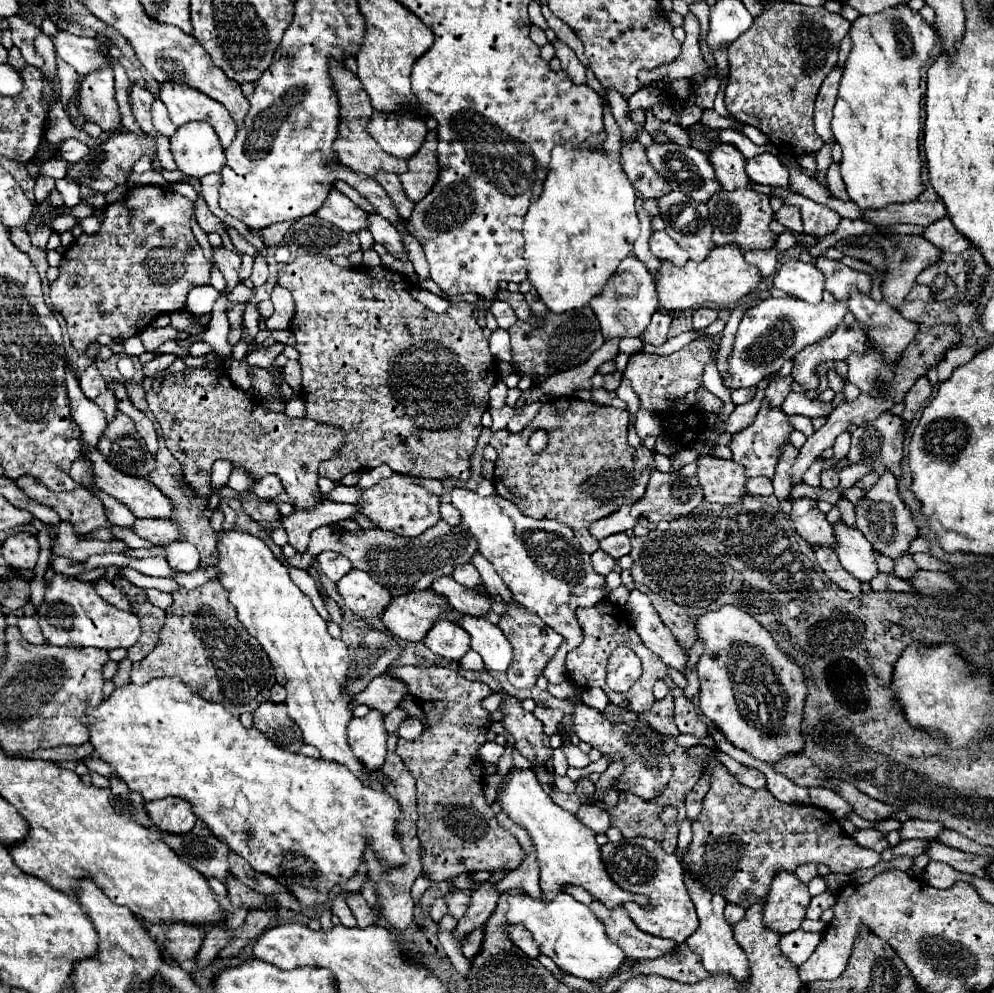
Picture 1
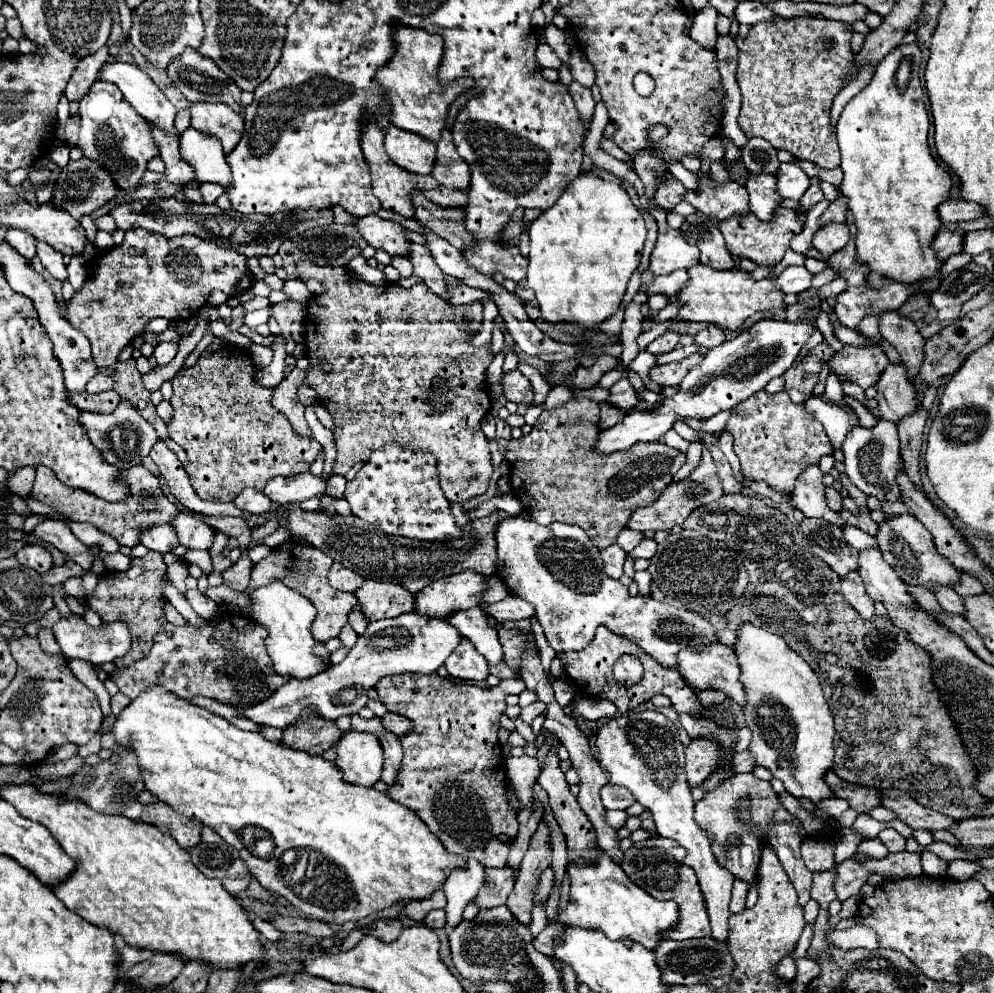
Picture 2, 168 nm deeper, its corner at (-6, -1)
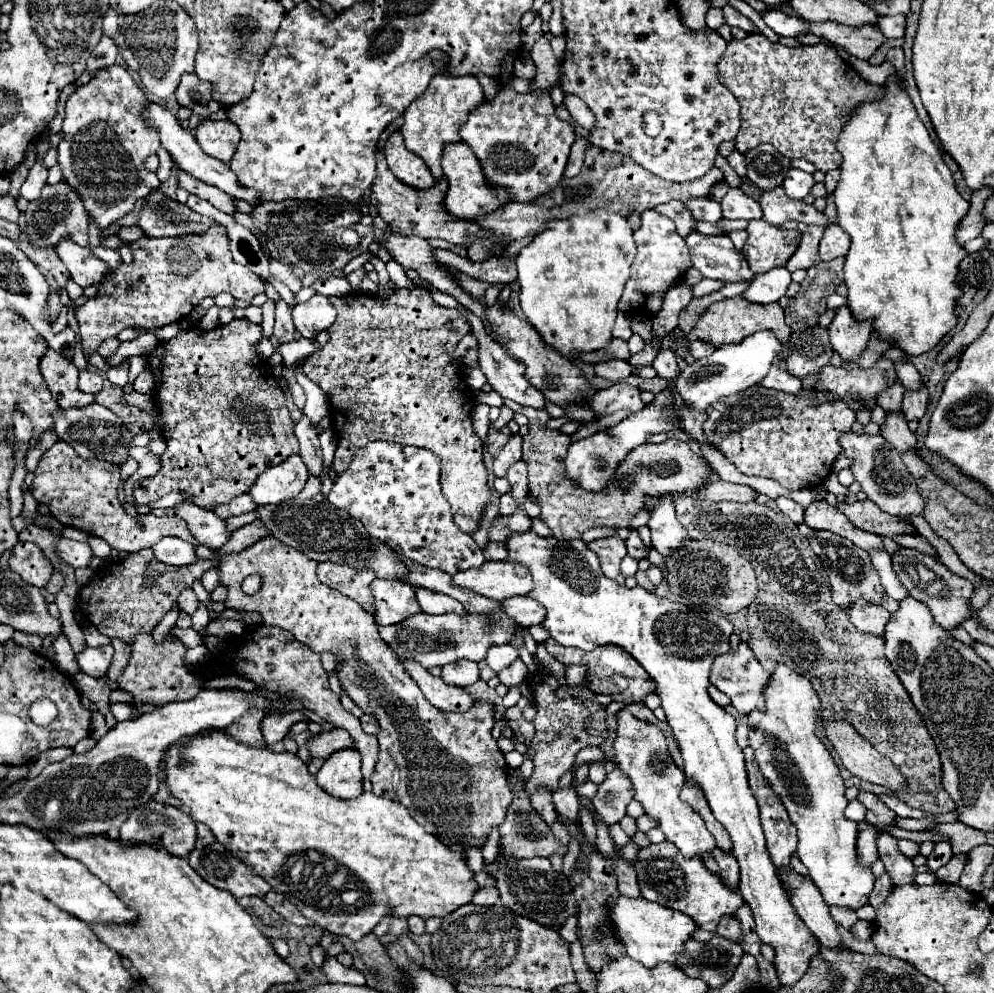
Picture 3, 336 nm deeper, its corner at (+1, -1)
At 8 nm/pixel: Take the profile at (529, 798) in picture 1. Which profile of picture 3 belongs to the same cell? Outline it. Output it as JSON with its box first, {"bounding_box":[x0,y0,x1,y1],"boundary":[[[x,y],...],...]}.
{"bounding_box":[612,897,698,969],"boundary":[[[618,897],[612,901],[612,923],[618,939],[624,943],[626,953],[646,965],[648,969],[656,967],[658,963],[674,963],[676,955],[684,951],[684,943],[692,937],[692,933],[698,929],[696,921],[688,915],[662,907],[658,903],[650,903],[646,899],[628,899]]]}

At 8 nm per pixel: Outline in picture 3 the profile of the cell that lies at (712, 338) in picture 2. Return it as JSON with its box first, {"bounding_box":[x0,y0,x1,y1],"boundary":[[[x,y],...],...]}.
{"bounding_box":[690,339,714,359],"boundary":[[[694,339],[694,341],[690,343],[690,353],[692,353],[694,359],[702,359],[702,357],[712,355],[712,353],[714,353],[714,347],[712,347],[712,345],[706,345],[706,341]]]}

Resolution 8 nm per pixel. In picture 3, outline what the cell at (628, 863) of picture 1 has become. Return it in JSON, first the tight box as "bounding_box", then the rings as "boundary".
{"bounding_box":[634,841,744,941],"boundary":[[[664,841],[658,845],[652,843],[640,849],[640,861],[634,867],[640,877],[642,897],[694,917],[694,921],[698,921],[698,933],[694,933],[694,939],[698,941],[708,941],[716,933],[720,919],[734,917],[736,911],[744,905],[742,895],[722,885],[720,877],[708,871],[698,857],[684,859],[670,841]]]}

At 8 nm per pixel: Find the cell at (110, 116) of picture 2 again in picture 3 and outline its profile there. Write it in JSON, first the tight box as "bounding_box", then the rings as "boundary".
{"bounding_box":[56,65,160,231],"boundary":[[[120,65],[104,67],[100,69],[98,77],[90,79],[90,83],[78,87],[66,101],[66,117],[62,125],[62,141],[56,147],[58,153],[58,165],[62,169],[62,181],[66,181],[84,203],[84,209],[88,217],[94,221],[94,225],[104,231],[112,223],[120,221],[126,213],[130,213],[138,199],[150,195],[160,187],[160,181],[156,173],[144,169],[144,159],[160,147],[158,133],[154,127],[148,127],[144,123],[142,109],[146,105],[146,93],[142,87],[128,75],[128,71]]]}

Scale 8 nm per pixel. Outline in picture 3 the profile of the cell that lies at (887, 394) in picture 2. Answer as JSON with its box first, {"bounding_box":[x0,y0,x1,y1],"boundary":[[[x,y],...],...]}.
{"bounding_box":[882,413,916,453],"boundary":[[[888,413],[886,415],[886,425],[882,427],[882,437],[890,441],[900,453],[904,451],[916,451],[916,437],[908,429],[908,421],[904,413]]]}

